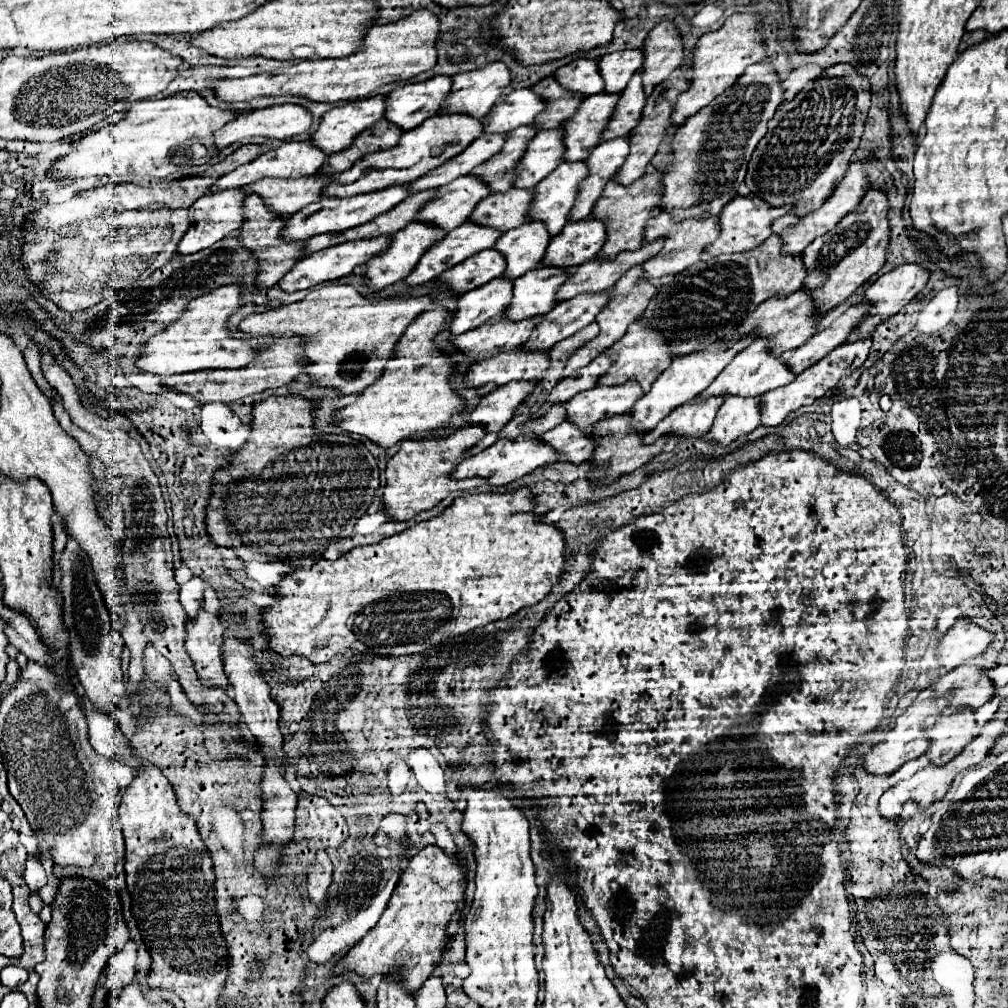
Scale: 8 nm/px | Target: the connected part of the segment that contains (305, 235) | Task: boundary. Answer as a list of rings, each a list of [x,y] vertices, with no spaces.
[[[409,183],[405,185],[397,185],[397,187],[387,187],[385,191],[371,191],[369,195],[353,195],[353,197],[325,197],[309,207],[303,207],[301,211],[293,213],[287,219],[287,225],[283,229],[283,237],[287,241],[291,239],[309,239],[313,235],[319,233],[331,233],[331,231],[345,231],[349,227],[357,227],[363,225],[371,219],[375,219],[377,215],[393,209],[397,203],[401,203],[403,199],[407,199],[411,195]]]

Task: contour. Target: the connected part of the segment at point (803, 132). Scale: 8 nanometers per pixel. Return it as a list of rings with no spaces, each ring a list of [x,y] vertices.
[[[839,63],[825,69],[791,101],[783,103],[769,121],[765,139],[761,139],[749,159],[745,181],[751,193],[775,207],[781,203],[795,203],[797,215],[805,215],[821,207],[821,203],[831,195],[831,187],[837,187],[849,169],[851,155],[859,147],[859,139],[863,135],[869,105],[869,77],[861,75],[855,65]]]

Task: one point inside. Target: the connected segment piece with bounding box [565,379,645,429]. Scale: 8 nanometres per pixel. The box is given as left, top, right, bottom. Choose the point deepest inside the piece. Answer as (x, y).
(589, 406)

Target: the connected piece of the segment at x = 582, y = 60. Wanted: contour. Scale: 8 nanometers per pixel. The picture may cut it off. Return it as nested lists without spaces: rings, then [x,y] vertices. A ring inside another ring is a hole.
[[[579,57],[569,65],[559,67],[553,75],[557,75],[557,79],[561,79],[561,83],[569,87],[569,91],[585,91],[585,95],[595,95],[605,89],[605,83],[599,73],[599,57]]]

